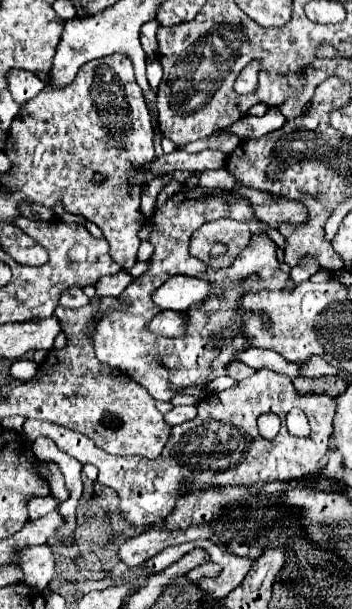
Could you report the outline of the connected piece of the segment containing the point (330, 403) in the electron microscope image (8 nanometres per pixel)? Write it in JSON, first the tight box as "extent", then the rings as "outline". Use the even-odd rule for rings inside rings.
{"extent":[23,369,335,527],"outline":[[[259,369],[255,375],[239,381],[235,387],[229,387],[225,391],[219,391],[219,393],[211,393],[207,395],[207,399],[203,399],[199,405],[197,405],[197,417],[193,421],[187,421],[187,423],[181,423],[181,425],[175,425],[171,429],[171,437],[167,441],[167,445],[163,447],[163,453],[157,457],[157,459],[147,459],[147,457],[139,457],[139,455],[131,455],[131,457],[115,457],[115,455],[109,455],[105,453],[103,449],[97,449],[93,445],[93,441],[89,441],[85,435],[81,433],[73,433],[65,427],[57,427],[49,421],[37,421],[37,419],[27,419],[23,423],[23,431],[25,435],[33,441],[37,439],[39,435],[47,435],[49,439],[55,441],[55,445],[75,457],[77,461],[81,463],[91,463],[99,469],[99,483],[103,483],[105,487],[111,487],[117,491],[117,495],[121,497],[121,515],[135,527],[147,527],[151,523],[155,523],[159,517],[167,517],[171,513],[171,509],[175,507],[177,499],[183,495],[183,493],[189,493],[191,489],[207,489],[207,487],[225,487],[225,485],[241,485],[241,487],[261,487],[265,483],[271,483],[271,481],[291,481],[291,479],[301,479],[305,475],[313,475],[315,469],[321,465],[321,459],[325,455],[325,451],[329,449],[329,439],[331,439],[331,433],[333,433],[333,415],[335,415],[335,399],[325,395],[325,393],[299,393],[291,379],[287,375],[281,375],[281,373],[273,373],[269,369]],[[293,407],[299,407],[305,411],[307,419],[309,419],[309,425],[311,425],[311,435],[307,439],[301,439],[301,437],[295,437],[291,435],[287,429],[281,429],[277,433],[279,437],[279,445],[269,445],[269,441],[265,441],[259,431],[257,431],[257,417],[263,415],[263,413],[275,413],[279,415],[279,419],[285,423],[285,415],[293,409]],[[209,421],[221,421],[221,423],[229,423],[235,427],[237,431],[237,437],[201,437],[201,425],[207,425]],[[191,467],[203,467],[203,471],[195,473],[189,469]]]}

